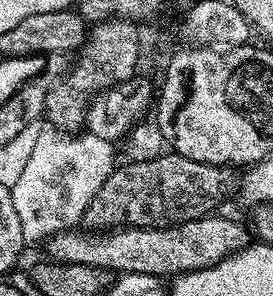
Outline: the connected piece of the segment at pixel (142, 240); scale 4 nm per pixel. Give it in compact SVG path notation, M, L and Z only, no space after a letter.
M208 215L196 221L186 221L180 225L170 225L160 229L132 229L124 227L110 231L80 231L78 228L68 229L66 233L56 233L46 242L46 256L52 262L61 264L89 264L91 267L110 269L112 274L140 273L141 275L154 275L160 279L174 279L180 273L201 271L210 265L221 263L232 253L239 253L249 244L249 229L246 224L234 221L231 217Z

